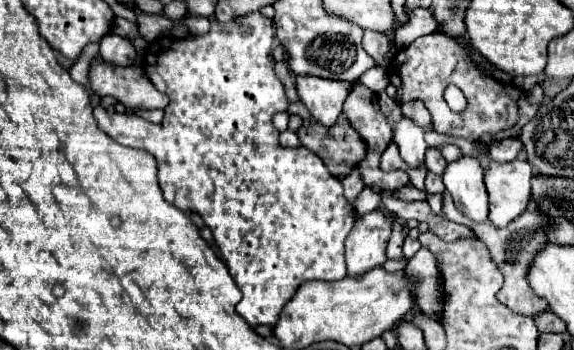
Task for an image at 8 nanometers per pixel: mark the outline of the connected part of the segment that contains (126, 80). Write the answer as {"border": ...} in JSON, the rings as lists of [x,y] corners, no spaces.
{"border":[[[95,63],[89,77],[91,89],[97,95],[111,95],[127,109],[165,109],[169,103],[169,97],[155,89],[141,67],[111,67]]]}

